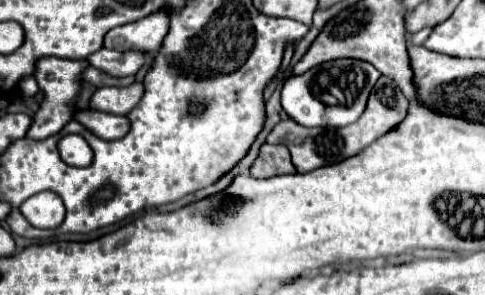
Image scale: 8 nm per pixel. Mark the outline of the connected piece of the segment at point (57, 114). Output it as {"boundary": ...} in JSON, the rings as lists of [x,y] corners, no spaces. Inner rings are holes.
{"boundary":[[[44,57],[42,61],[38,61],[34,78],[44,93],[44,101],[42,101],[38,113],[34,115],[32,127],[26,135],[28,139],[42,141],[46,137],[52,137],[52,135],[60,133],[62,127],[74,119],[76,99],[78,99],[80,89],[82,89],[80,87],[82,85],[82,73],[86,67],[88,67],[88,61],[72,61],[72,59],[60,59],[60,57]],[[46,77],[50,77],[50,79],[46,79]]]}

